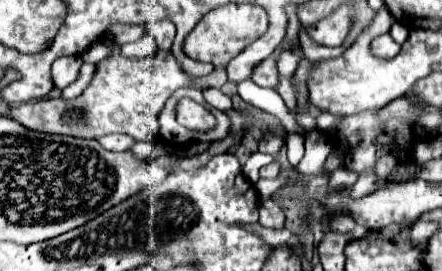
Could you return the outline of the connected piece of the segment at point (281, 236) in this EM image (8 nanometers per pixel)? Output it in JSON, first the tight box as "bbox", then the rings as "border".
{"bbox":[242,223,290,247],"border":[[[260,223],[256,225],[242,225],[242,229],[246,229],[248,233],[256,233],[260,239],[264,239],[264,243],[268,243],[270,247],[276,247],[276,245],[284,245],[288,243],[290,239],[290,229],[268,229],[268,227],[262,227]]]}

